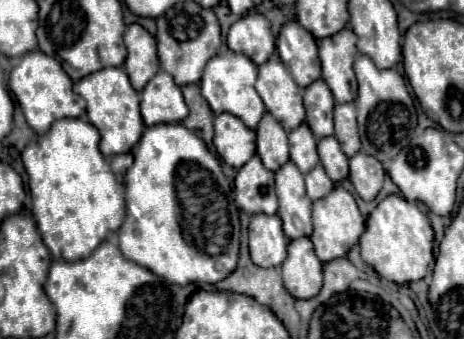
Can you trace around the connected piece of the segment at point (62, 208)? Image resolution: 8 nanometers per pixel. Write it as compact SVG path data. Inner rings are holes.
M66 118L66 120L56 120L46 134L32 138L21 153L28 176L30 196L32 196L32 212L38 230L42 234L42 240L48 246L52 258L74 262L90 256L90 252L102 240L106 240L110 234L114 234L120 228L126 216L124 196L118 192L116 178L110 170L108 160L102 156L98 148L98 140L100 140L100 132L94 128L94 124L90 124L84 118Z

